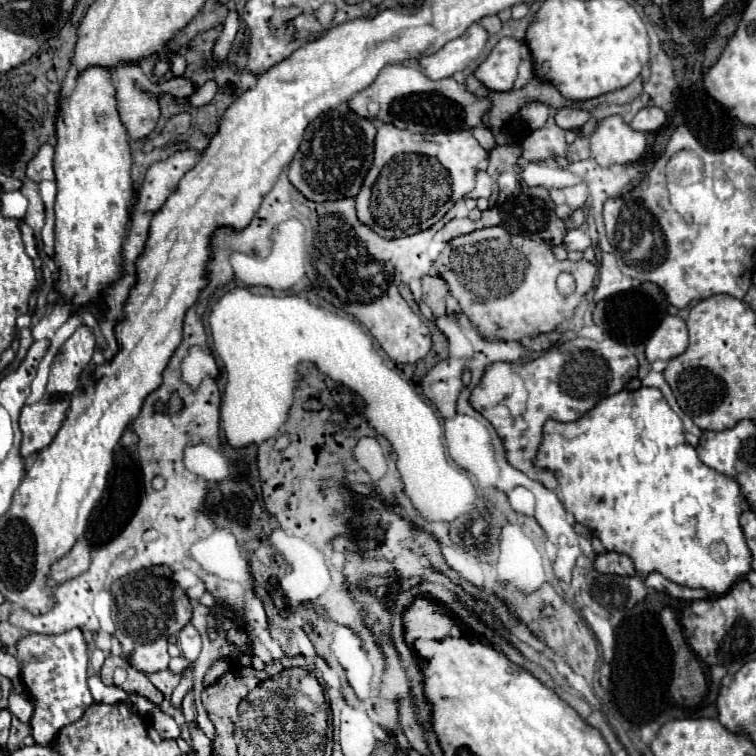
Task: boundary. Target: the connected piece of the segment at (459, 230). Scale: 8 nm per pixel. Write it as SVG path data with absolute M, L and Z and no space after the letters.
M455 218L455 220L447 222L447 224L437 232L437 238L443 240L443 242L451 242L453 238L463 236L463 234L469 234L469 232L473 232L473 230L477 230L477 228L481 228L479 222L473 222L473 220L469 220L469 218L463 218L463 220L457 220L457 218Z

